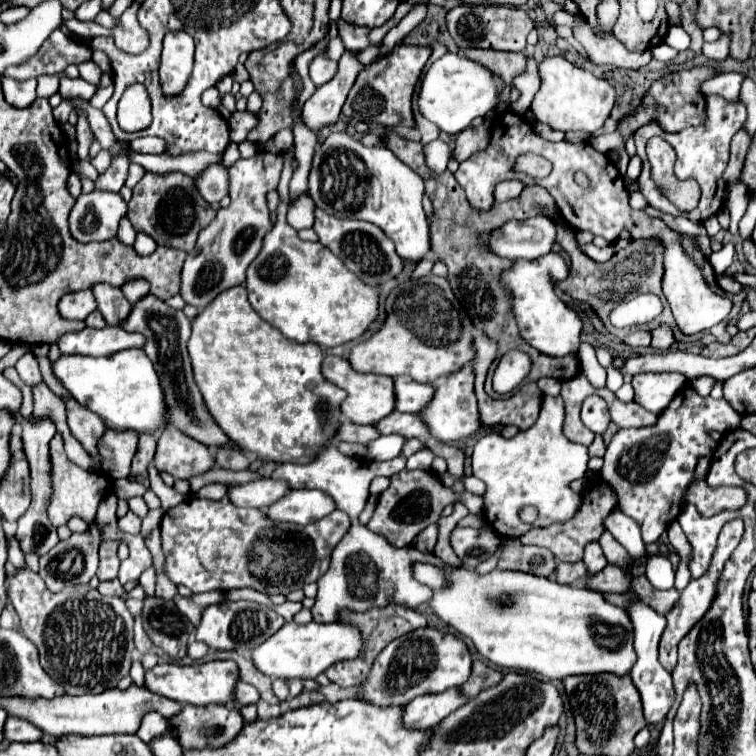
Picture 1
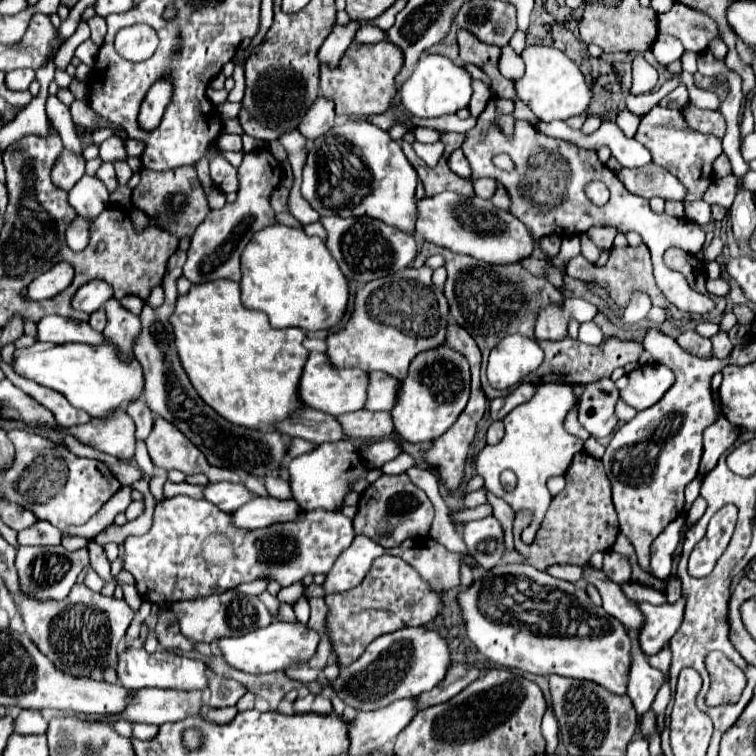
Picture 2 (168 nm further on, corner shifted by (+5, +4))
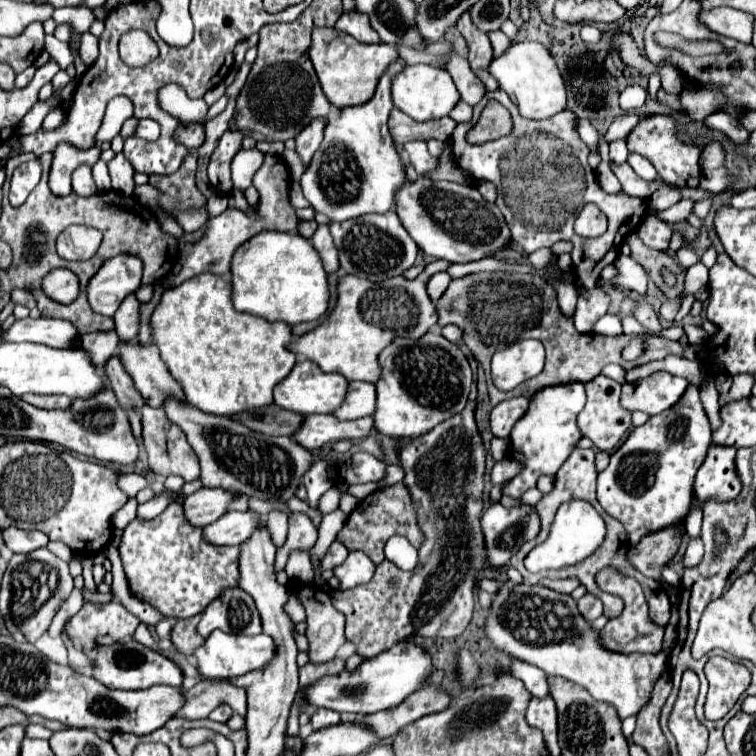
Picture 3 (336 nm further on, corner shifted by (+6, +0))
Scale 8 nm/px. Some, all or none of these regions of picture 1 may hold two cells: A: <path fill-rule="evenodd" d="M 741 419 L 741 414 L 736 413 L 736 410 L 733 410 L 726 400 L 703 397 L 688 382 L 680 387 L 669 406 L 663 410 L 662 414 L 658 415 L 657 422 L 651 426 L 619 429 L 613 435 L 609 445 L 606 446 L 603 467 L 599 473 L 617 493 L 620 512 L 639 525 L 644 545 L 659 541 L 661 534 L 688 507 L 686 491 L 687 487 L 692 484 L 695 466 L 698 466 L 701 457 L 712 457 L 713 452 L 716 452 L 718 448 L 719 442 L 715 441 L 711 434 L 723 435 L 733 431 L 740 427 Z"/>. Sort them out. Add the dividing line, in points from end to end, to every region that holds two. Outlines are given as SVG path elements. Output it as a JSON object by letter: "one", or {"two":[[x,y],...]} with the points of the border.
{"A":"one"}

